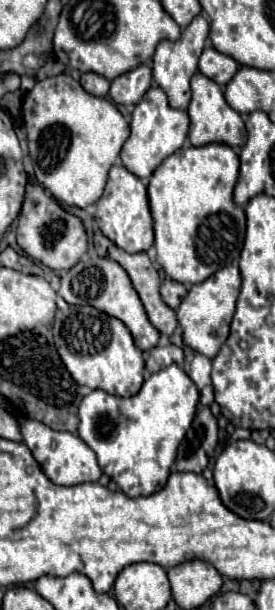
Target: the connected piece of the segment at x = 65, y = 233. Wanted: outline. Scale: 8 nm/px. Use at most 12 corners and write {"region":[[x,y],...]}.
{"region":[[27,183],[17,243],[35,261],[67,271],[87,233],[39,185]]}

